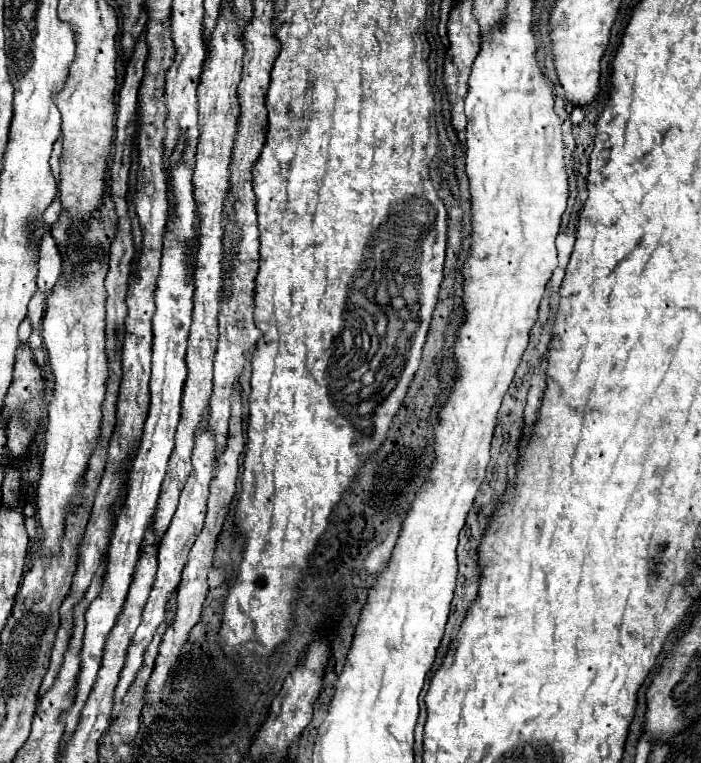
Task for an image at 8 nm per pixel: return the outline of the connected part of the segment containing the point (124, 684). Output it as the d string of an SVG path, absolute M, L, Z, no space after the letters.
M209 412L205 414L203 422L199 424L197 428L197 434L195 434L195 448L193 448L193 470L191 470L191 476L181 492L181 498L179 498L179 506L177 506L177 512L159 544L159 570L157 570L157 578L153 582L153 588L151 588L151 594L149 594L149 600L145 604L145 610L143 610L143 618L141 618L141 624L131 640L131 646L127 650L127 658L125 658L125 666L119 674L119 684L115 688L115 704L123 700L123 696L127 694L127 688L131 686L131 682L135 680L135 674L139 672L141 664L143 664L143 652L145 648L149 646L155 630L159 628L159 624L165 620L165 614L167 614L167 602L171 598L171 594L177 590L179 586L179 580L181 580L181 572L183 572L183 566L187 562L187 556L189 556L189 550L191 550L191 544L197 540L201 528L203 528L203 520L205 520L205 510L207 510L207 496L209 496L209 482L211 482L211 476L213 476L213 458L215 458L215 440L209 436L207 432L207 416Z

